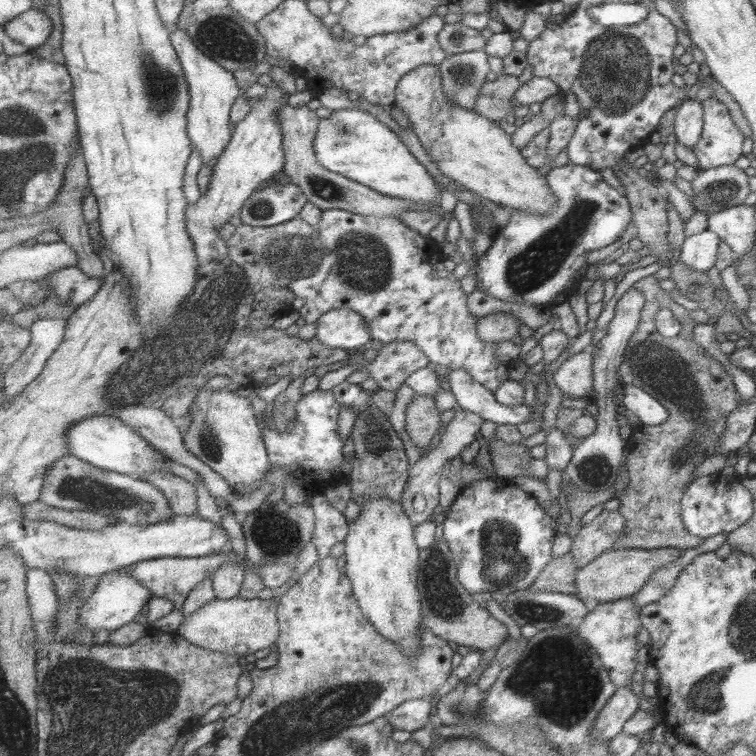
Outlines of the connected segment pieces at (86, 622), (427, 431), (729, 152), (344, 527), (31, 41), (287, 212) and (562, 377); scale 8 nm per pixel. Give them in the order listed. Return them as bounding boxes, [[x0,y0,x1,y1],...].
[[80,567,156,633],[406,393,442,449],[693,98,745,168],[312,493,351,559],[4,7,55,50],[240,182,309,226],[554,350,593,398]]

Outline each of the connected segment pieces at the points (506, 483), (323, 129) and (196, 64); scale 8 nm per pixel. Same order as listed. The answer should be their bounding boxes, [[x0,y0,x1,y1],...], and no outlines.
[[441,477,557,594],[316,110,442,204],[172,26,243,168]]

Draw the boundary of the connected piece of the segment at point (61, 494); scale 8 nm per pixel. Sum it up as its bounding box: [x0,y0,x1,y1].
[41,455,174,526]

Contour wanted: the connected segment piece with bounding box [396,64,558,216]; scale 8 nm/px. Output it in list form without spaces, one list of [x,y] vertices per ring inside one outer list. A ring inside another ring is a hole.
[[[424,64],[424,66],[412,70],[409,75],[402,78],[398,87],[399,94],[396,104],[407,114],[414,132],[446,179],[451,178],[465,185],[478,196],[492,200],[500,206],[510,207],[512,210],[520,209],[540,216],[554,210],[558,198],[550,192],[546,175],[540,174],[537,168],[526,163],[526,158],[522,156],[521,149],[513,143],[511,134],[507,134],[498,122],[477,114],[475,110],[464,109],[453,102],[449,98],[449,94],[444,91],[444,80],[441,65]]]

